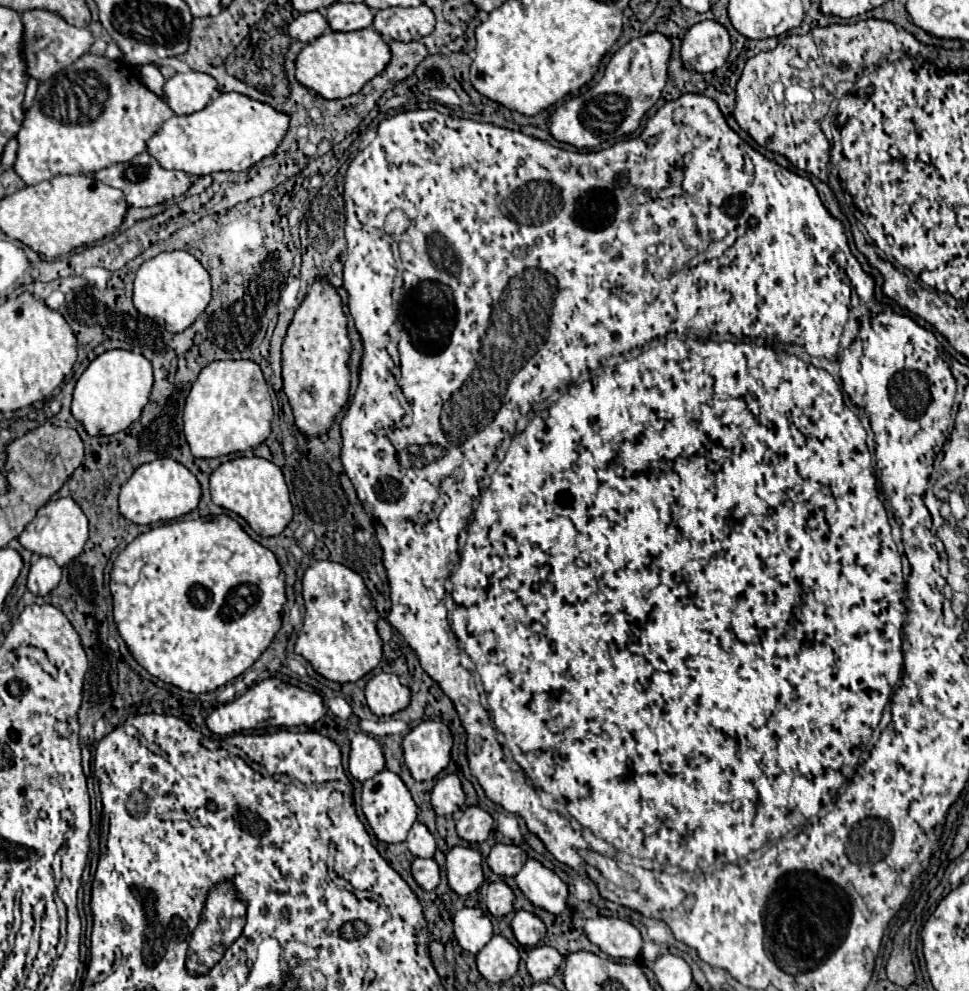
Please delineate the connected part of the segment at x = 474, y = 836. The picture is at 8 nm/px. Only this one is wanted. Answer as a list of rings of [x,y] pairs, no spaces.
[[[470,806],[462,818],[458,820],[456,828],[458,828],[458,836],[468,840],[468,842],[484,842],[488,836],[490,836],[490,830],[492,830],[492,816],[478,808],[478,806]]]

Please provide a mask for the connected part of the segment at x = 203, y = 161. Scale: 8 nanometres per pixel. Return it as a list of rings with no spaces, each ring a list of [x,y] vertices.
[[[238,92],[218,94],[204,110],[188,116],[172,116],[160,132],[148,140],[148,152],[166,168],[196,176],[226,170],[248,170],[262,158],[274,154],[286,136],[290,116],[270,104],[242,96]]]

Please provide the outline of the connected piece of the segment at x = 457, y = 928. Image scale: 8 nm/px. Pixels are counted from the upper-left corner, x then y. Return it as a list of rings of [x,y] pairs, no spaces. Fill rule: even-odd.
[[[462,908],[454,916],[454,936],[458,944],[472,954],[478,954],[490,942],[492,934],[492,920],[480,908]]]

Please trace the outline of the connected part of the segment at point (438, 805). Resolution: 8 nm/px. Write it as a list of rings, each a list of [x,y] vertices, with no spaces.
[[[448,774],[436,782],[432,788],[432,808],[438,816],[454,814],[462,804],[466,796],[462,790],[462,782],[456,774]]]

